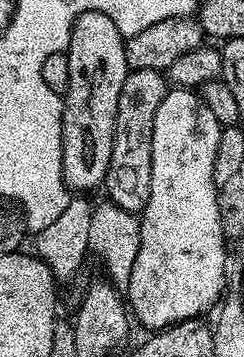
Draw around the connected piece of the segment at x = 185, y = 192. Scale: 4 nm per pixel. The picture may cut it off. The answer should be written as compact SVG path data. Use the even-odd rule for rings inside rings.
M191 88L168 89L165 100L161 100L161 108L157 108L157 120L153 120L153 184L149 204L139 218L140 248L125 289L125 301L134 321L136 318L147 332L166 330L179 322L198 319L224 297L228 285L227 246L223 243L220 191L213 180L213 160L217 160L220 129L217 116L209 112L202 97Z

